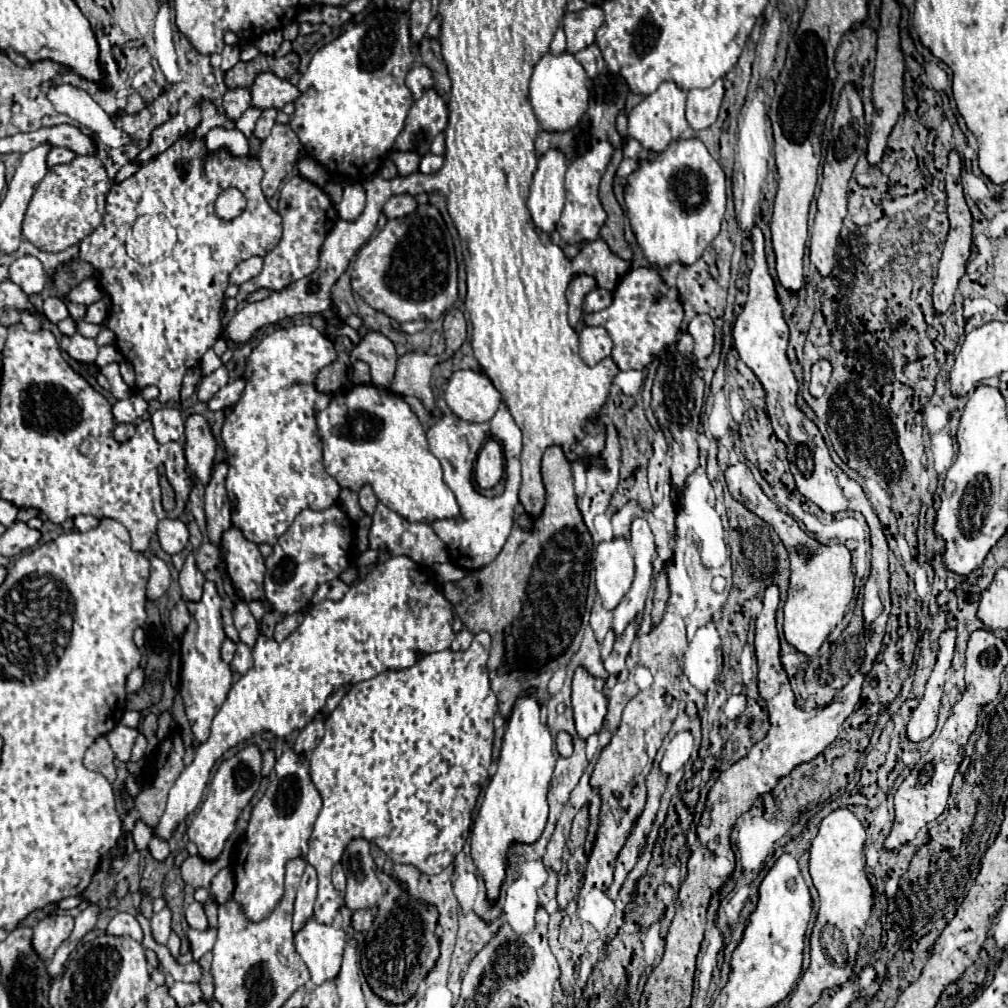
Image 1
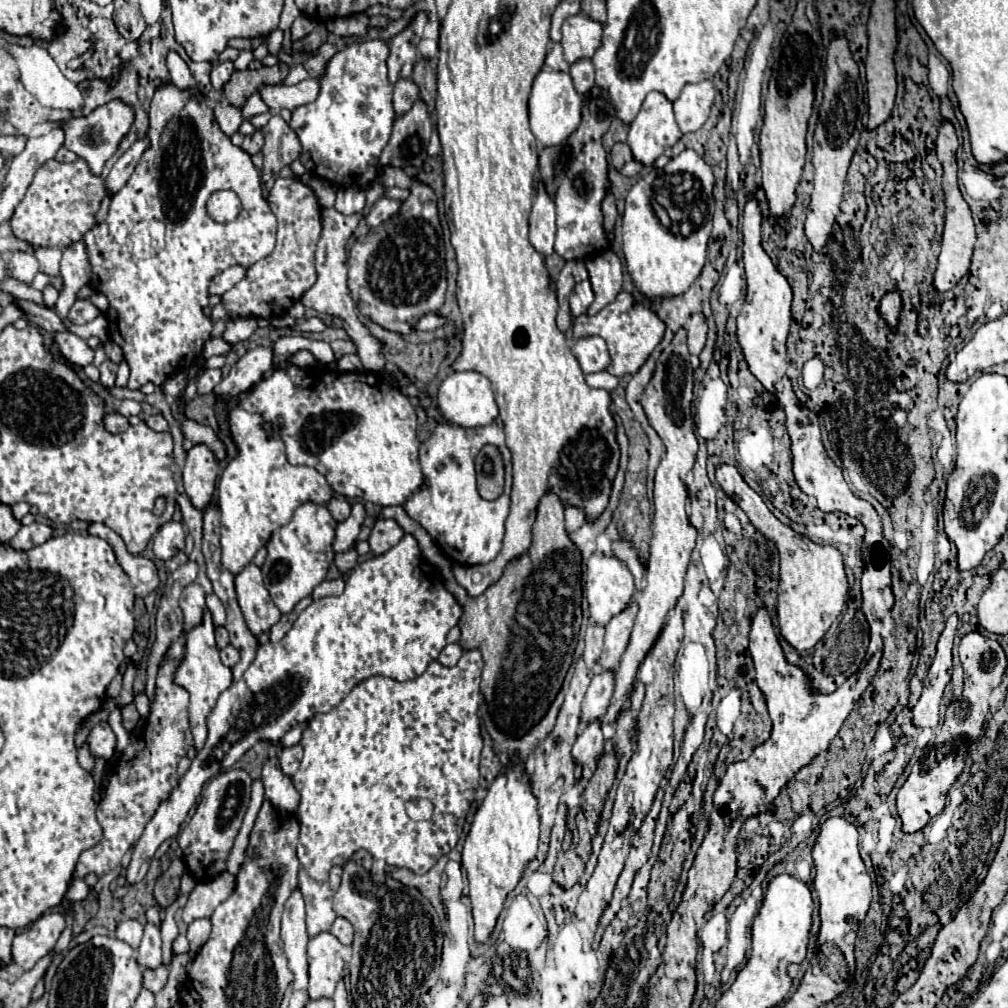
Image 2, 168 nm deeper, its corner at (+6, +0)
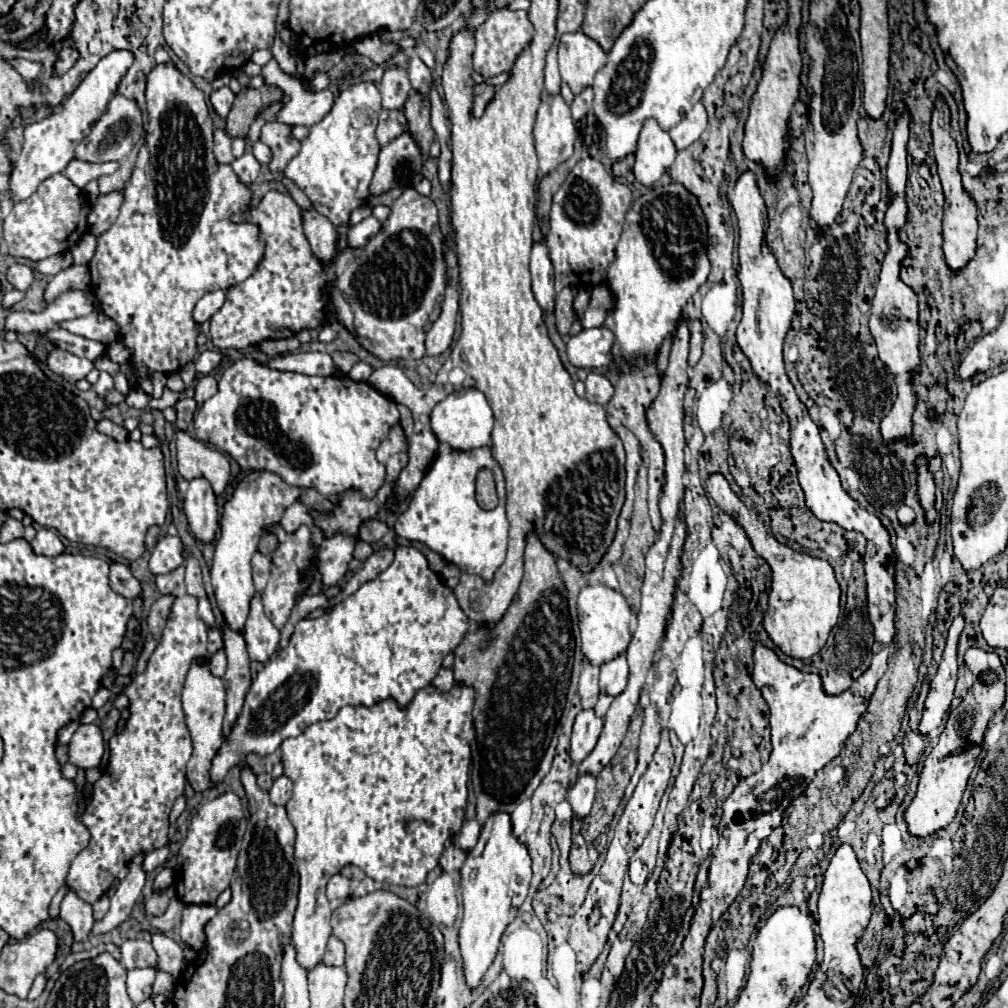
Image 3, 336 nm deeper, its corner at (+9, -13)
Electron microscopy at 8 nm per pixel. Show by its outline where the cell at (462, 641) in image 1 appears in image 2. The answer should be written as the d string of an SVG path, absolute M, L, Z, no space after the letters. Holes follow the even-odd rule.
M449 643L449 645L445 645L445 649L437 657L437 661L443 663L443 665L447 665L447 667L451 667L451 665L455 665L459 661L461 653L463 653L463 649L461 649L459 643Z

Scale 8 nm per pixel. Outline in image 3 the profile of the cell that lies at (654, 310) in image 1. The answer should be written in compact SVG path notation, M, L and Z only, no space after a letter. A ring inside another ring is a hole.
M590 328L568 340L566 354L576 368L604 368L612 360L612 344L614 334L608 328Z

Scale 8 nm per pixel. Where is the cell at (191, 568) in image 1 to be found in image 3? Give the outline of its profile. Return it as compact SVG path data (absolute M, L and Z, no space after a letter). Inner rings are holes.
M182 596L176 598L168 622L164 626L162 638L154 650L154 654L148 660L148 666L142 674L136 674L128 686L124 686L122 694L128 696L128 712L130 718L126 720L126 726L120 734L114 734L108 742L110 758L104 774L100 780L92 784L92 802L86 806L84 814L80 816L82 824L90 830L90 844L74 858L70 872L66 876L66 884L72 892L78 894L88 904L94 904L116 880L118 872L130 864L132 856L138 856L140 852L152 852L156 848L162 848L168 844L168 814L172 810L174 800L184 792L186 786L186 764L192 754L192 740L188 734L188 728L184 724L184 712L182 712L182 686L186 680L186 674L194 662L202 664L208 660L206 652L206 624L200 620L196 612L198 600L194 596Z

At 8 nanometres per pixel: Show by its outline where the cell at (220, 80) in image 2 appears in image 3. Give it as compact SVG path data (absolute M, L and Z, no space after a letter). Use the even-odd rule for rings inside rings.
M220 88L220 90L212 92L210 102L212 102L212 106L214 106L216 114L218 114L220 118L226 118L226 116L228 116L228 112L230 112L230 108L232 108L234 94L230 92L230 88Z

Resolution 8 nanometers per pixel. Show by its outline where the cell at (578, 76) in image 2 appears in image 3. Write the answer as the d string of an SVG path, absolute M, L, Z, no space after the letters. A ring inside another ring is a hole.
M584 88L582 94L578 94L574 98L574 102L572 102L572 118L574 118L574 122L578 122L582 116L586 116L592 110L592 100L594 100L592 88Z

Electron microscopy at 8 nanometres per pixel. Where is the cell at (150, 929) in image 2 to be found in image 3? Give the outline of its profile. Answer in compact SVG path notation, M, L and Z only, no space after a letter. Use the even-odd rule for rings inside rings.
M146 968L146 970L128 970L128 996L134 1004L140 1004L152 996L152 984L154 984L156 970Z

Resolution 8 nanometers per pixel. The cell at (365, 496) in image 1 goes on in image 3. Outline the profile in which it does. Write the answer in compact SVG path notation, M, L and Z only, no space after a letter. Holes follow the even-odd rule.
M342 534L324 538L316 556L316 566L318 572L322 574L322 590L336 586L344 580L348 562L352 560L354 554L354 544L356 544L354 538L346 538Z

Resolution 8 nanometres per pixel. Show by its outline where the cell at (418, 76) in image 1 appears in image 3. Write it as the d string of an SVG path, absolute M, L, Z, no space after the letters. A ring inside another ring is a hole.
M382 110L380 112L380 120L376 128L376 138L380 146L390 144L404 130L406 130L406 116L402 110Z

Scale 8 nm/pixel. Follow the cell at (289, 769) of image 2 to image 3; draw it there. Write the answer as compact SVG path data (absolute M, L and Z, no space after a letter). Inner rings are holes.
M280 776L278 780L274 780L272 788L270 788L270 802L276 806L284 806L292 796L292 780L288 776Z

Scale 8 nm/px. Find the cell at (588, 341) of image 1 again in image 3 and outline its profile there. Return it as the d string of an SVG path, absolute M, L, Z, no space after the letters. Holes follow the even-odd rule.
M590 372L586 378L586 400L594 402L594 404L602 404L606 406L614 394L614 388L610 384L610 380L602 374L594 374Z

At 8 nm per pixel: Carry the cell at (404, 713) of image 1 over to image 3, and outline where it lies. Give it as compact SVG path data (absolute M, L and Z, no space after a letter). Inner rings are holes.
M456 684L450 692L442 694L438 692L434 686L426 686L422 688L416 698L408 704L408 708L400 708L396 706L396 702L392 698L374 704L372 708L366 706L344 706L338 710L338 714L332 720L322 720L316 724L310 724L300 736L294 738L286 738L280 744L280 752L282 752L282 766L284 766L284 774L294 782L294 792L292 798L286 804L286 814L288 820L292 822L294 830L296 830L296 864L298 864L298 874L300 874L300 892L298 892L298 908L294 914L294 930L292 930L292 946L296 948L296 960L302 968L312 970L316 964L320 964L322 956L324 956L324 948L326 942L332 934L330 928L330 916L332 916L332 908L328 904L326 898L326 884L328 880L340 872L342 866L346 864L356 864L358 868L362 868L370 878L374 878L376 882L386 882L386 884L396 884L396 886L420 886L426 880L426 874L438 864L440 854L444 852L444 842L446 838L454 836L462 822L464 822L464 812L466 812L466 800L468 800L468 766L471 765L471 742L475 739L475 730L473 724L472 706L474 706L475 691L464 684ZM418 820L422 822L420 826L416 826L414 830L408 830L408 826Z

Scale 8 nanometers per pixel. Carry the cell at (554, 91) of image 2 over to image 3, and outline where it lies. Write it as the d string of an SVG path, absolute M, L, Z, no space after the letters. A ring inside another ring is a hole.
M544 96L534 126L536 152L543 176L554 172L572 156L578 136L577 126L570 116L570 106L562 96Z

